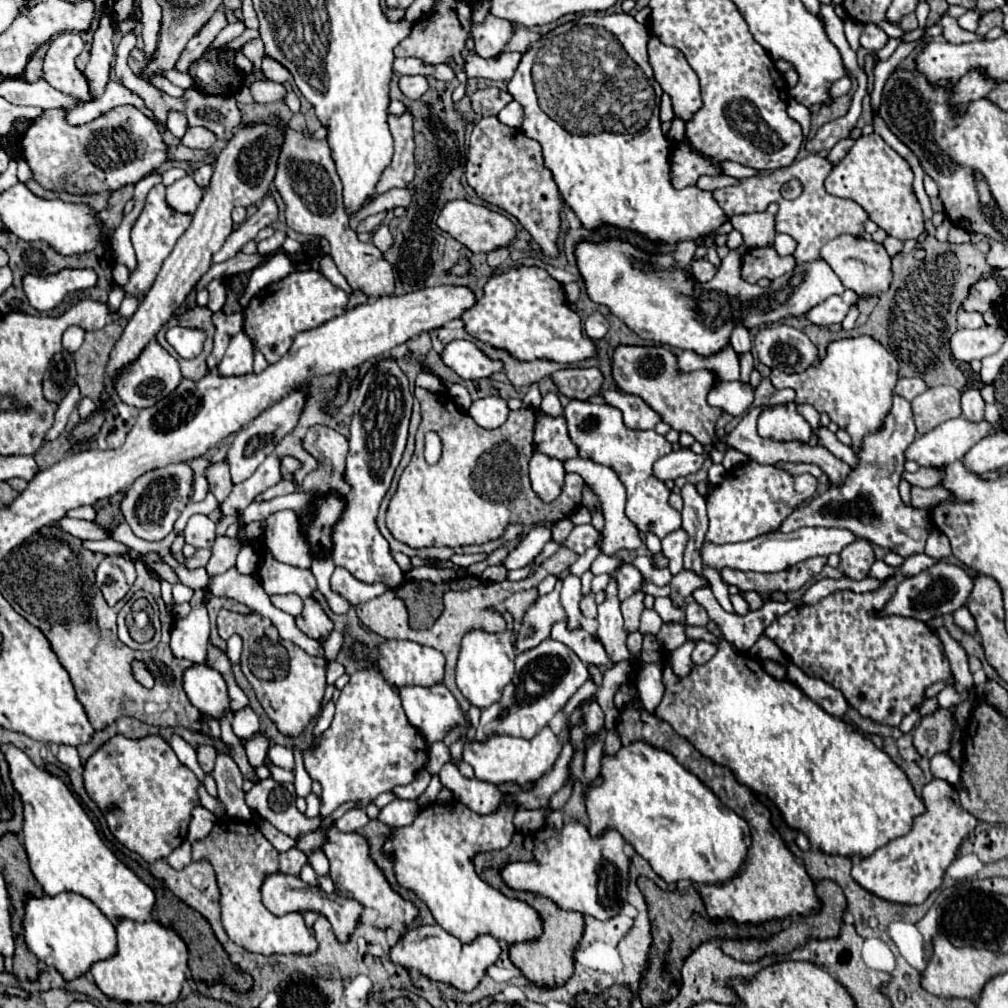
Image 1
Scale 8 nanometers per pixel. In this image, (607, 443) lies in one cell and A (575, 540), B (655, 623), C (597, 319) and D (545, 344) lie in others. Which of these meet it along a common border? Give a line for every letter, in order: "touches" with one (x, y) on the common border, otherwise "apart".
A: apart
B: apart
C: apart
D: apart

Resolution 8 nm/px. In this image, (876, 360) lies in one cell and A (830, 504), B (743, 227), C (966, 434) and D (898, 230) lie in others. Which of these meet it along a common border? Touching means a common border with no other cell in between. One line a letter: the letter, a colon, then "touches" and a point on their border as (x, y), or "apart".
A: touches (880, 427)
B: apart
C: apart
D: apart

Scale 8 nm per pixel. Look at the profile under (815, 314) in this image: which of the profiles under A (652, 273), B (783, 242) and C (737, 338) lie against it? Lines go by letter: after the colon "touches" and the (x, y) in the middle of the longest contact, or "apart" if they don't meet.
A: touches (824, 300)
B: apart
C: apart

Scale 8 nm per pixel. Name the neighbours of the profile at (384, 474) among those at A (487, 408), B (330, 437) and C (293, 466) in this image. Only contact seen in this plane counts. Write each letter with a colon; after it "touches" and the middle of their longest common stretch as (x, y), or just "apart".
A: apart
B: touches (345, 467)
C: apart

